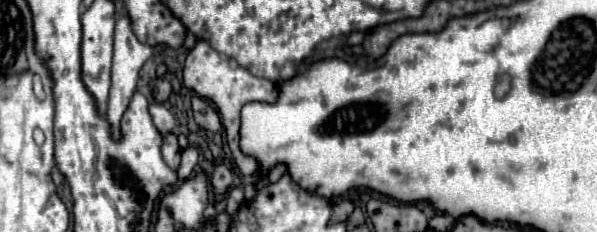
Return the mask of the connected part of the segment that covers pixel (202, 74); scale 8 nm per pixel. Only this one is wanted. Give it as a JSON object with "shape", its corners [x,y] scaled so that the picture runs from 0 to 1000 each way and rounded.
{"shape":[[[335,172],[322,224],[315,233],[312,250],[312,276],[308,276],[308,362],[322,388],[328,388],[332,414],[342,414],[342,422],[352,422],[358,431],[362,466],[369,474],[372,509],[375,509],[375,552],[379,552],[379,603],[382,603],[382,629],[389,647],[389,672],[395,690],[395,716],[402,724],[402,741],[409,759],[422,759],[422,750],[432,750],[436,716],[432,698],[422,681],[422,672],[412,672],[405,664],[402,647],[402,474],[409,448],[415,440],[446,440],[446,448],[459,448],[466,431],[466,371],[456,362],[452,345],[442,345],[442,336],[429,336],[425,319],[419,319],[415,302],[409,293],[392,293],[385,284],[385,250],[379,250],[375,233],[362,224],[348,181]]]}

